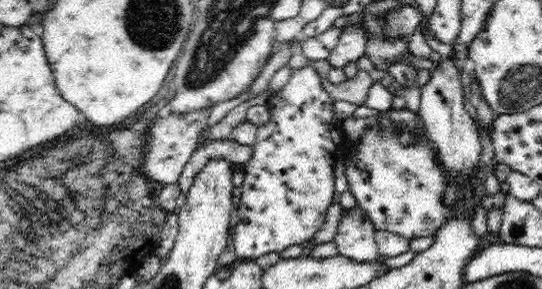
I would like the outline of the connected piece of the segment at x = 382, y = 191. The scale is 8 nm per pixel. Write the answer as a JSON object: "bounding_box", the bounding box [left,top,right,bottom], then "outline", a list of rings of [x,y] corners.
{"bounding_box":[345,106,508,240],"outline":[[[407,106],[401,109],[386,109],[372,115],[374,124],[365,128],[355,141],[355,155],[345,158],[345,175],[348,190],[356,199],[356,205],[372,223],[374,231],[388,231],[405,236],[409,240],[435,236],[435,233],[449,219],[473,219],[477,205],[485,213],[501,209],[507,203],[508,192],[497,189],[493,194],[484,195],[477,202],[475,191],[479,183],[481,167],[475,165],[466,178],[461,174],[454,177],[456,187],[462,187],[462,196],[455,203],[445,204],[445,193],[449,189],[449,176],[440,167],[438,151],[431,146],[425,130],[425,122],[419,111]]]}

